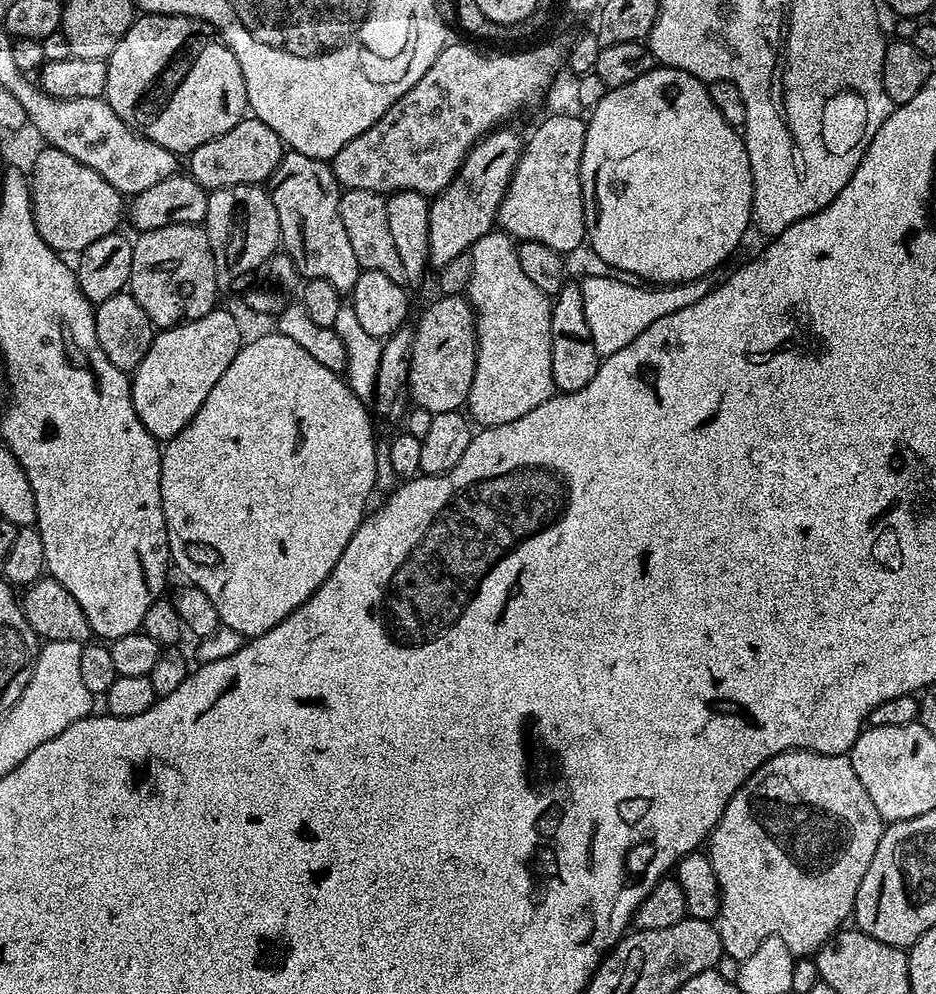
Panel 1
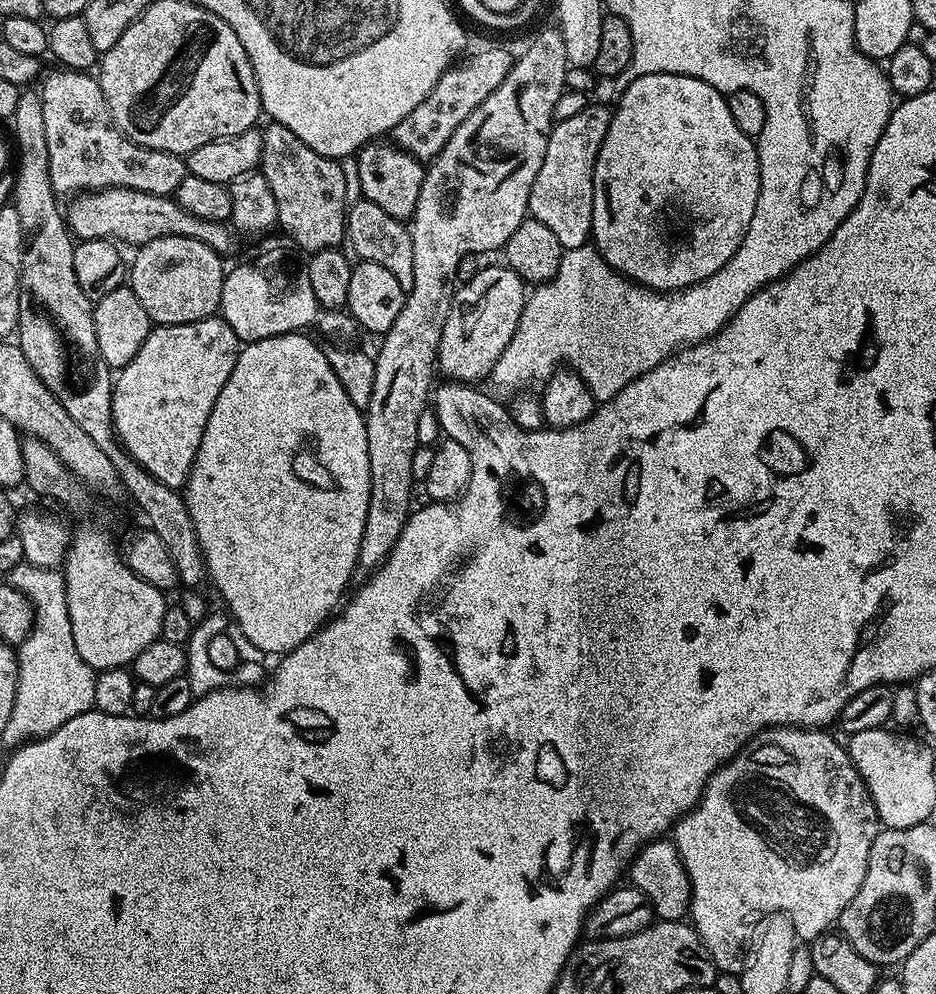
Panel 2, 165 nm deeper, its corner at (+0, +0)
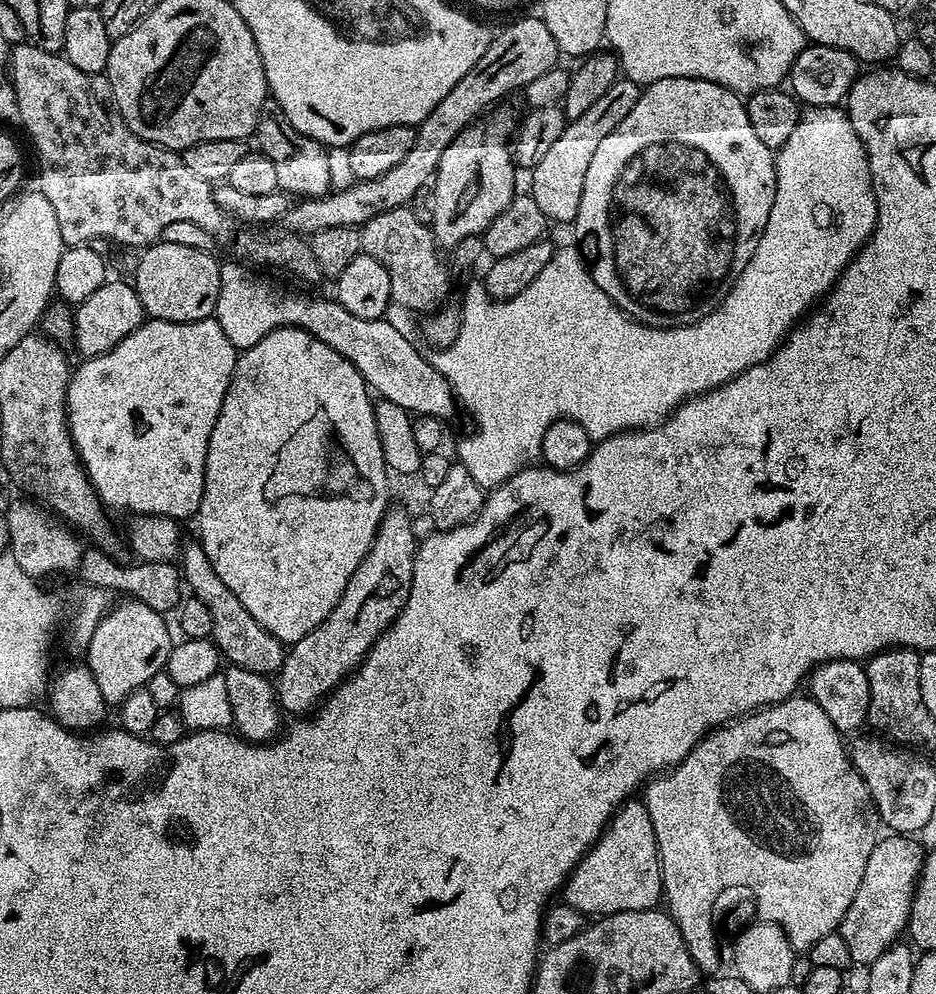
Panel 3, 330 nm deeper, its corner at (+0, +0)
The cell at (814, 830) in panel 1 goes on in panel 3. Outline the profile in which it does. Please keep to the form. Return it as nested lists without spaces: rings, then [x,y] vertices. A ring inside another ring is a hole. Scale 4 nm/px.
[[[797,694],[788,697],[781,704],[770,704],[751,714],[745,714],[708,733],[699,740],[686,754],[680,764],[666,772],[661,772],[647,781],[642,792],[646,810],[650,810],[650,822],[654,822],[654,838],[658,842],[660,869],[664,883],[663,903],[672,921],[678,926],[680,938],[688,951],[688,959],[696,963],[697,969],[705,977],[712,978],[712,968],[716,968],[716,944],[712,944],[712,924],[708,924],[708,912],[720,912],[720,908],[756,908],[756,924],[775,923],[783,927],[788,935],[790,946],[796,954],[807,954],[814,942],[826,938],[826,934],[837,931],[844,921],[846,910],[850,910],[850,902],[854,902],[854,894],[858,894],[858,886],[862,886],[862,874],[866,874],[866,862],[870,862],[870,850],[874,850],[878,833],[876,824],[876,804],[872,801],[866,782],[858,774],[852,764],[852,758],[846,744],[843,744],[842,733],[826,718],[822,706],[807,695]],[[720,898],[732,898],[732,904],[720,906]]]

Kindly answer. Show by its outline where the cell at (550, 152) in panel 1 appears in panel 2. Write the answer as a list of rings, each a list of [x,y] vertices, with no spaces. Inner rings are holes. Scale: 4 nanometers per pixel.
[[[589,103],[582,114],[574,114],[574,118],[556,120],[552,132],[546,142],[546,158],[542,158],[542,170],[538,170],[538,178],[534,178],[534,186],[528,199],[528,216],[542,222],[549,228],[558,242],[565,248],[583,248],[589,243],[592,234],[592,215],[594,214],[594,166],[596,155],[606,138],[606,130],[610,130],[613,109],[604,104]]]

